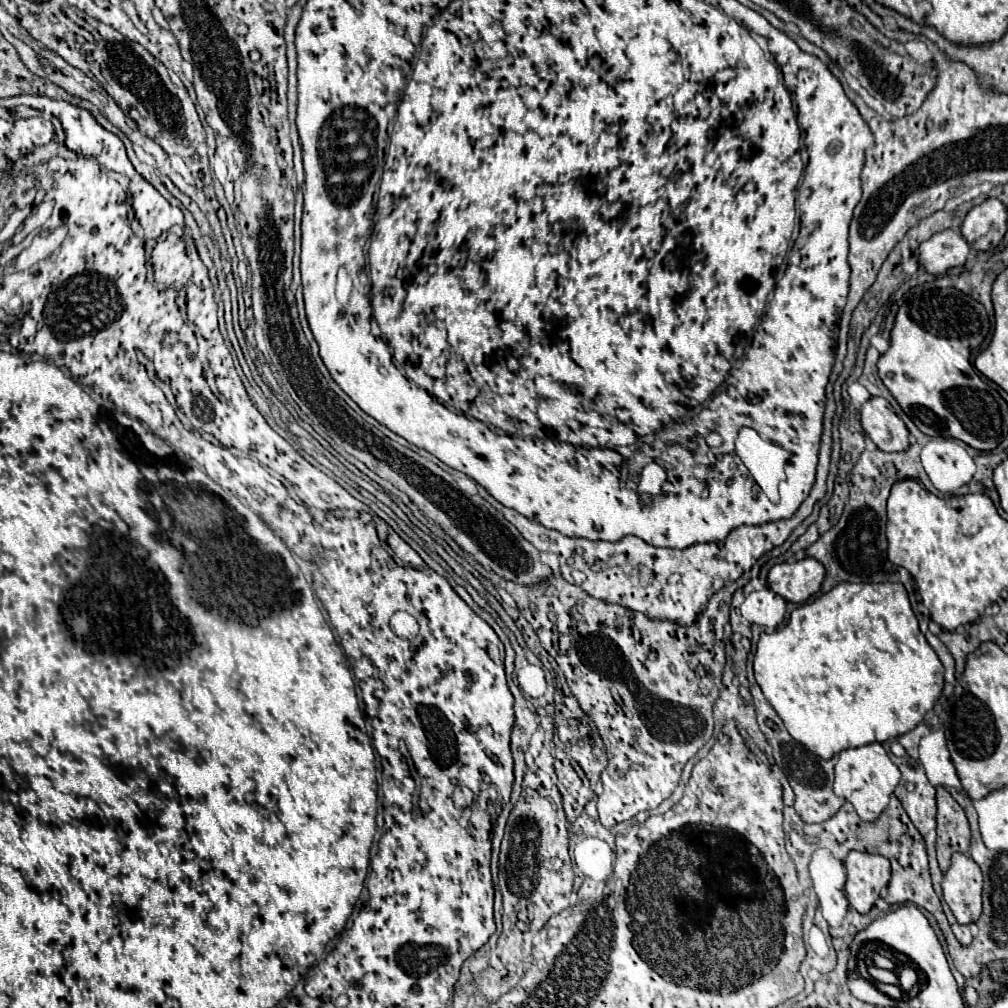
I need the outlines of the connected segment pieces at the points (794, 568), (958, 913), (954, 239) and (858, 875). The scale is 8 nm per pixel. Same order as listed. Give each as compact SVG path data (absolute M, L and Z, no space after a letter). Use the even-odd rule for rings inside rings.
M806 557L796 563L780 563L768 571L768 587L790 603L804 603L812 597L824 579L824 565Z
M962 853L952 855L952 865L942 881L942 891L944 891L944 901L950 905L958 923L974 923L980 919L982 915L982 897L980 897L982 895L982 871L968 855L962 855Z
M946 229L932 235L928 241L920 243L918 255L920 255L920 265L924 265L928 273L944 275L948 269L964 265L968 251L970 247L958 231Z
M850 851L848 857L844 859L846 871L848 871L848 879L846 879L846 897L850 901L850 905L858 911L858 913L868 913L876 899L880 897L882 889L886 889L888 881L890 881L890 861L882 855L870 855L870 853L860 853L860 851Z

